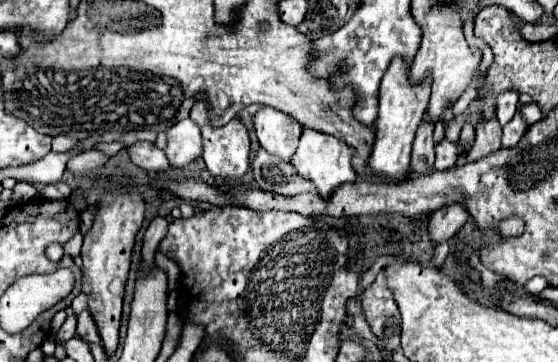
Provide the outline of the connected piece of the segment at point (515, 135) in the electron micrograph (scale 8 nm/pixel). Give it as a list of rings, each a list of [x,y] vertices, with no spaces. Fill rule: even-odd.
[[[518,109],[516,115],[514,115],[514,119],[504,127],[502,145],[508,145],[508,147],[518,145],[518,141],[524,137],[526,129],[528,129],[528,123],[526,123],[526,119],[522,117],[522,113],[520,113],[520,109]]]

